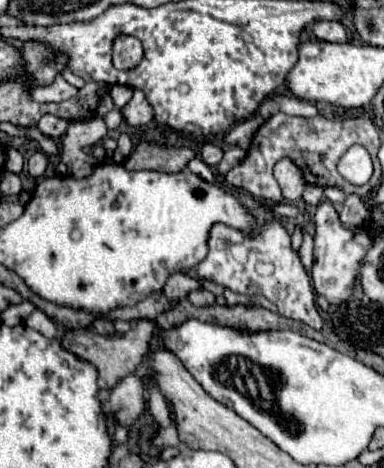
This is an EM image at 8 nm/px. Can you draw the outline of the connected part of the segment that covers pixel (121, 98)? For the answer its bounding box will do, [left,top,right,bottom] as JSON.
[111,85,133,109]

